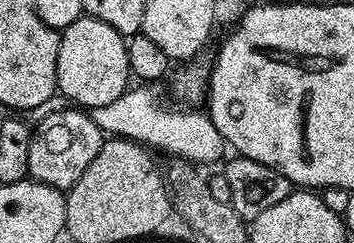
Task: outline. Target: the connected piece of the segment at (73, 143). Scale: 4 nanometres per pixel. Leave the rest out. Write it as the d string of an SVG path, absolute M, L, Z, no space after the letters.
M78 107L58 111L37 122L32 139L32 148L28 154L28 171L33 180L51 185L63 191L69 191L88 171L88 163L96 159L104 140L102 128L91 119L89 112Z

